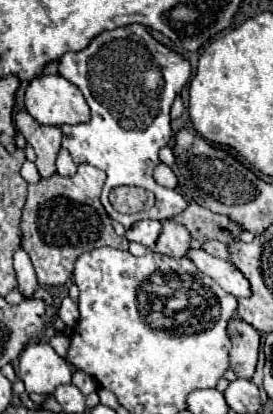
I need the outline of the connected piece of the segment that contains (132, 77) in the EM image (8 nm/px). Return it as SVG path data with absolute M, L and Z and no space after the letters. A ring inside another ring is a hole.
M131 24L115 30L105 30L95 36L81 52L65 52L59 58L59 74L75 84L91 108L89 122L61 126L63 148L69 150L75 164L91 164L107 174L101 204L107 214L129 228L141 218L171 218L185 210L187 202L177 190L163 188L153 180L153 168L159 164L157 152L169 144L173 130L169 110L175 96L191 76L189 60L159 44L145 26ZM115 186L141 186L155 194L155 204L147 212L121 216L109 204L109 190Z

